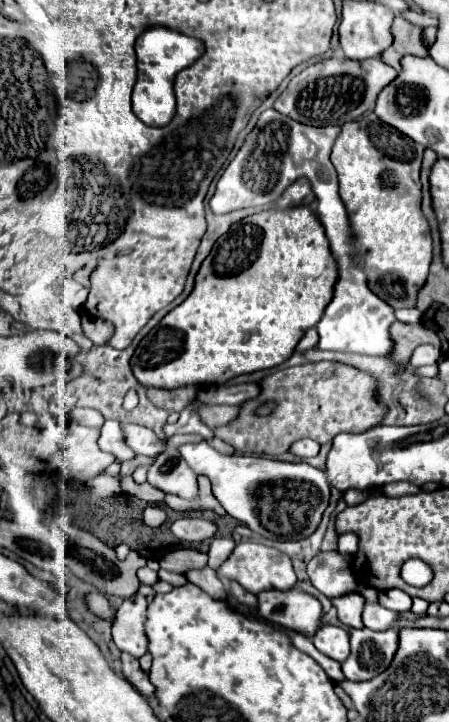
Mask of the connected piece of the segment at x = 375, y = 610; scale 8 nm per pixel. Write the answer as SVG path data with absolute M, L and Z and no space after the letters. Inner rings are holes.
M366 586L362 590L362 596L366 598L366 608L364 608L364 614L362 614L362 622L370 630L388 630L388 626L398 624L398 620L412 620L414 622L414 620L426 616L426 614L414 614L412 610L408 610L406 614L398 614L394 610L382 608L378 604L378 590L372 590L370 586Z

